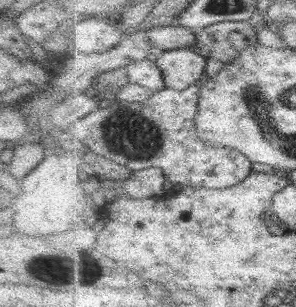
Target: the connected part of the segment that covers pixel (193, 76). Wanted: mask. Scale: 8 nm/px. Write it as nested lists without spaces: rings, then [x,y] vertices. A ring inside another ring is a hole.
[[[190,49],[169,50],[157,54],[165,84],[173,90],[187,90],[205,80],[207,60]]]

